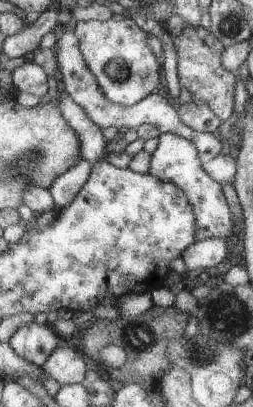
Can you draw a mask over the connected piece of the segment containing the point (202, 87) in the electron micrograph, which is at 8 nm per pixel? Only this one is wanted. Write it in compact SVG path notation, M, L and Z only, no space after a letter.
M198 25L187 26L180 35L171 35L177 53L179 84L190 91L197 104L206 102L209 108L221 119L228 119L234 111L234 89L236 76L222 65L225 45L210 31Z

